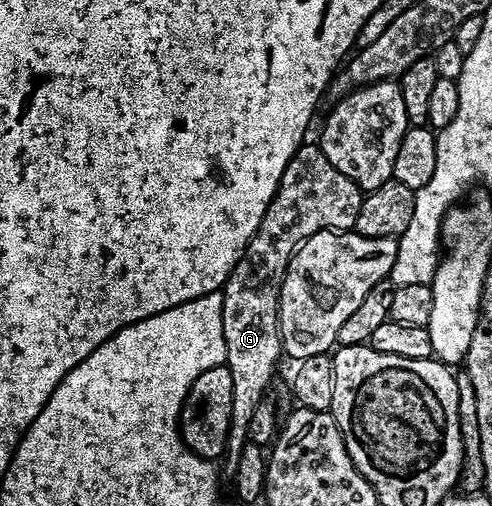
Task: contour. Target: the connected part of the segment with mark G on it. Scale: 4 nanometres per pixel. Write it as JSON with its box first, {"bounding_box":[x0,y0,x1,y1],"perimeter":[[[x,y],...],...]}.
{"bounding_box":[221,143,363,450],"perimeter":[[[302,143],[297,150],[297,155],[293,157],[292,162],[287,166],[287,170],[283,174],[281,184],[277,188],[276,194],[273,195],[273,201],[267,206],[267,210],[263,214],[263,222],[259,226],[259,230],[251,238],[249,245],[245,247],[245,252],[241,255],[241,260],[233,268],[233,273],[229,275],[228,280],[223,285],[223,310],[221,317],[223,318],[223,338],[225,339],[225,364],[231,370],[231,382],[233,383],[233,401],[231,402],[231,422],[229,423],[229,443],[228,447],[234,450],[240,450],[247,443],[246,432],[248,430],[248,420],[255,412],[255,408],[259,406],[261,400],[266,399],[269,388],[269,382],[273,378],[273,371],[277,368],[277,359],[282,359],[283,349],[281,347],[281,323],[277,315],[279,314],[279,302],[281,301],[281,284],[285,280],[285,272],[289,268],[289,262],[293,258],[293,253],[301,247],[301,244],[309,236],[314,236],[322,230],[349,230],[357,223],[357,215],[361,209],[361,201],[363,193],[361,187],[355,182],[351,182],[351,178],[347,178],[347,174],[339,174],[339,170],[335,170],[335,166],[331,166],[331,162],[327,162],[327,158],[321,153],[320,147],[316,143]]]}

